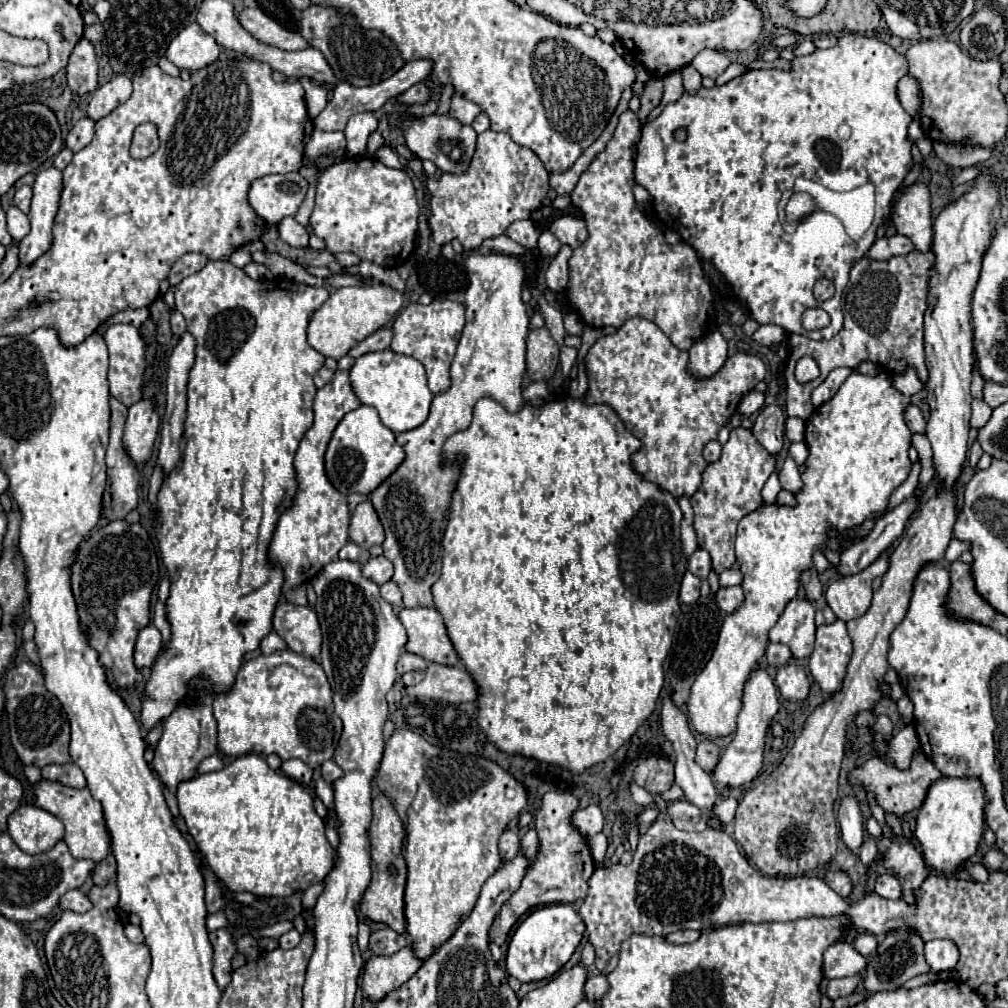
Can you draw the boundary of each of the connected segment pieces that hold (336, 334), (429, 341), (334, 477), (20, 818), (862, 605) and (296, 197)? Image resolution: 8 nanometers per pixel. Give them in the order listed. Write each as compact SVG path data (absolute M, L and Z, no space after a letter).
M369 284L369 286L347 286L335 290L327 302L313 314L309 328L307 328L307 340L309 344L321 352L323 356L331 356L335 360L343 358L357 342L379 330L381 326L387 326L393 316L401 310L405 298L403 292L387 286L387 284Z
M433 300L429 306L423 304L409 304L405 306L393 322L393 342L391 350L403 356L411 356L419 360L429 378L429 390L433 394L443 394L451 386L449 366L455 356L457 340L465 326L465 308L461 302L453 300Z
M359 406L345 414L333 432L333 438L325 452L325 472L329 482L341 494L371 494L381 482L385 482L405 460L403 448L395 442L395 434L385 428L371 406Z
M19 806L9 816L7 826L13 842L27 854L51 850L63 838L63 824L59 818L37 806Z
M885 554L879 556L879 560L871 566L867 566L863 572L853 576L843 576L837 582L833 582L827 592L825 600L837 614L837 618L849 622L853 618L863 616L871 606L871 580L875 576L883 576L889 566L889 558Z
M299 172L273 174L255 180L247 200L265 224L277 224L283 216L293 216L307 194L307 180Z

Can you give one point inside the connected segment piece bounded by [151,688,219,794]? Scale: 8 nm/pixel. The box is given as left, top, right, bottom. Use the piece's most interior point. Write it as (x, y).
(189, 736)

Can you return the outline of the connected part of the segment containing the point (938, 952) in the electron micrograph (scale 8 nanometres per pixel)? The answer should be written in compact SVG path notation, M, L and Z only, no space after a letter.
M929 940L925 944L925 958L933 972L947 972L955 968L959 952L951 940Z

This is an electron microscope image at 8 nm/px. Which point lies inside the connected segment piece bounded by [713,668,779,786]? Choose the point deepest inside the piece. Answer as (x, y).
(743, 759)

